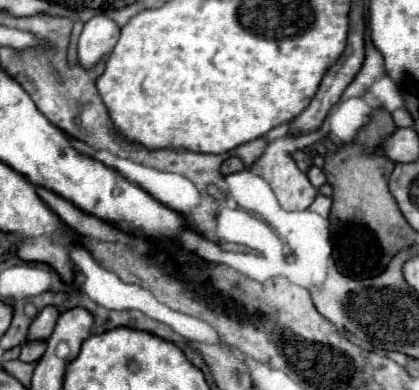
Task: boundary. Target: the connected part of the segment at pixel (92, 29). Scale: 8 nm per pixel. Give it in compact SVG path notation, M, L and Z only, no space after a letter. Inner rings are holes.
M93 17L85 23L79 37L79 65L83 69L93 69L97 61L107 57L119 41L119 27L107 17Z

